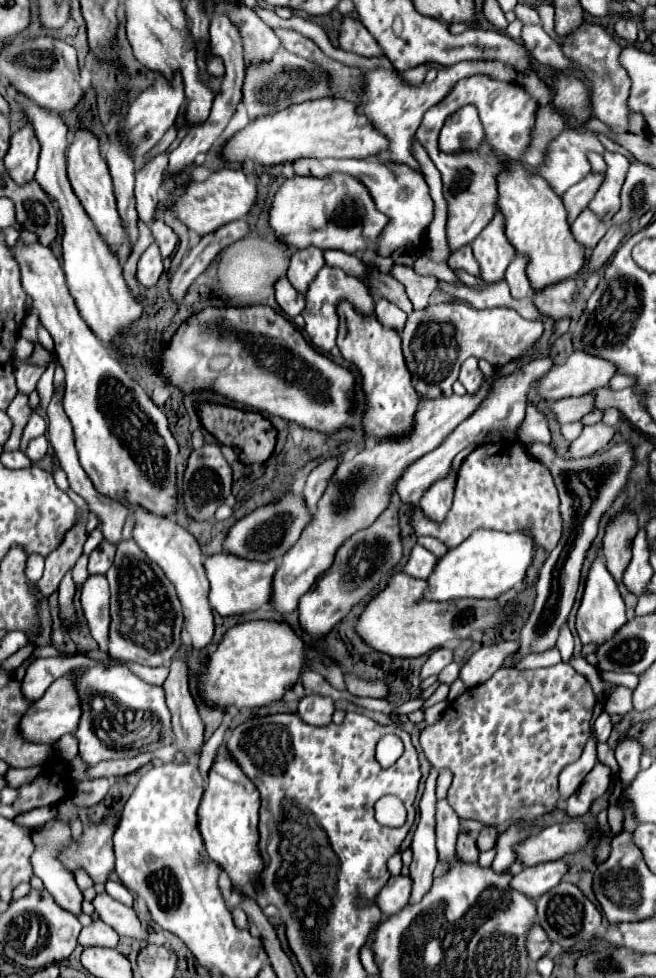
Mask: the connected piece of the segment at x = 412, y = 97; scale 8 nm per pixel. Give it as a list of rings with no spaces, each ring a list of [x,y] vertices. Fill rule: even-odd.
[[[462,60],[462,62],[452,64],[452,66],[442,66],[432,84],[420,84],[416,88],[404,84],[398,78],[398,74],[392,70],[380,70],[380,68],[378,70],[364,70],[366,94],[364,94],[362,102],[366,106],[366,118],[390,142],[386,150],[380,150],[380,154],[376,154],[376,158],[380,162],[406,164],[406,166],[412,166],[412,170],[420,172],[420,164],[412,154],[412,142],[414,142],[414,134],[420,126],[420,118],[424,116],[424,110],[428,110],[428,106],[434,106],[434,102],[440,102],[440,98],[444,98],[448,94],[448,90],[452,90],[452,86],[458,80],[462,80],[466,76],[474,76],[474,74],[488,74],[488,76],[504,80],[504,82],[516,80],[516,70],[512,70],[508,64],[504,64],[500,60]]]

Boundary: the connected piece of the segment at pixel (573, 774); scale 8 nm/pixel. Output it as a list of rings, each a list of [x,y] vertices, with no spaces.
[[[590,736],[588,742],[584,744],[582,756],[576,762],[568,764],[560,772],[560,804],[574,794],[574,790],[580,786],[580,782],[594,768],[596,762],[598,762],[598,758],[596,758],[596,738]]]

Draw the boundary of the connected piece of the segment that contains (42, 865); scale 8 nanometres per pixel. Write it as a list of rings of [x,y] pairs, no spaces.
[[[54,818],[52,822],[48,822],[46,826],[40,826],[40,830],[34,834],[36,852],[32,854],[30,862],[32,862],[34,874],[36,874],[36,876],[44,882],[46,890],[54,896],[56,904],[58,904],[58,906],[62,906],[64,910],[68,910],[68,912],[72,912],[72,914],[76,914],[76,916],[78,916],[78,914],[82,912],[82,900],[84,900],[84,898],[82,898],[82,892],[78,890],[74,876],[72,876],[72,874],[68,874],[68,870],[64,870],[62,862],[56,858],[62,850],[66,850],[66,848],[68,848],[70,838],[72,838],[72,834],[70,834],[68,824],[66,824],[66,822],[62,822],[62,820],[58,820],[58,818]]]

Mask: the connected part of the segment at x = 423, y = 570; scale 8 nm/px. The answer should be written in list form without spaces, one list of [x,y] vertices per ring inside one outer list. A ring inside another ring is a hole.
[[[416,544],[404,566],[404,572],[412,578],[428,578],[428,574],[432,572],[432,562],[436,562],[436,556],[432,552],[424,550],[424,546]]]

